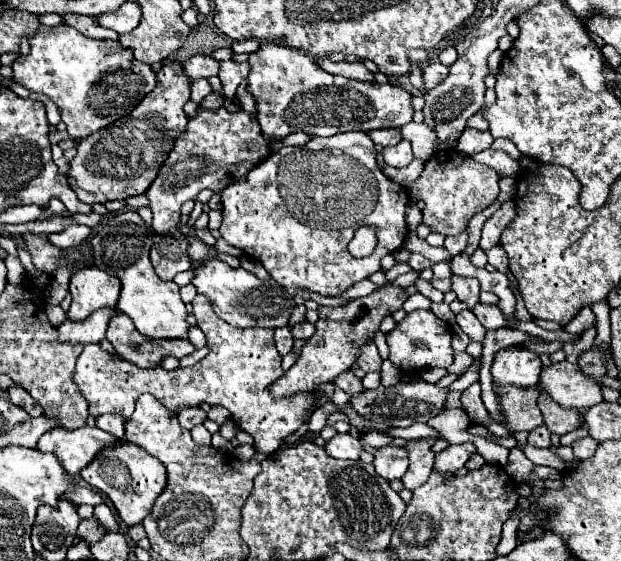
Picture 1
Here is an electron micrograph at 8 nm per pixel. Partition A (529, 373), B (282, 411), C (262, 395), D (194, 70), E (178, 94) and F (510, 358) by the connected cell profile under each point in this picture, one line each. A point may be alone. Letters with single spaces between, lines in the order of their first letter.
A F
B C
D
E

